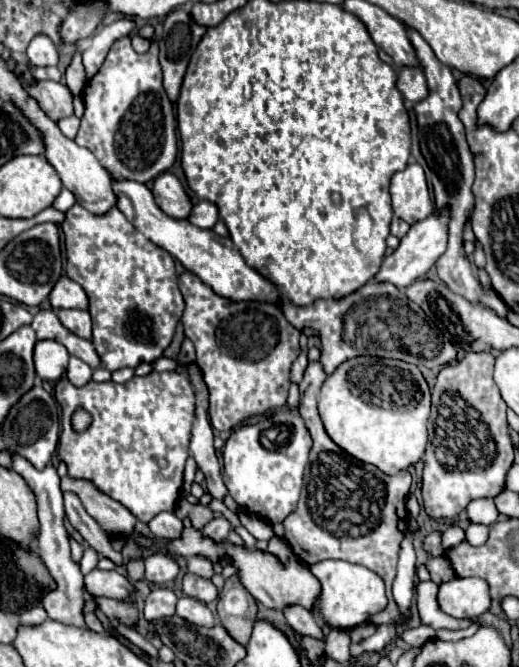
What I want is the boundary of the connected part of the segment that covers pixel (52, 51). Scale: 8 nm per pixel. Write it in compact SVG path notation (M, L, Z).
M37 35L29 47L27 47L27 59L31 65L35 67L49 67L49 65L57 65L57 47L49 41L49 37L45 35Z

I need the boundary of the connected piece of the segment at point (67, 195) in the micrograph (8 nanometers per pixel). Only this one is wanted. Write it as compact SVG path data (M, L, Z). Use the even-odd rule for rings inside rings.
M61 189L61 193L59 193L59 197L55 199L55 203L53 203L53 207L55 209L59 209L59 211L67 211L67 209L71 209L75 205L75 197L73 197L73 193L69 191L69 189Z

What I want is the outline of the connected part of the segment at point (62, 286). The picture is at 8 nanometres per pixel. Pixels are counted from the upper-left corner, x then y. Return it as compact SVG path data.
M65 275L55 283L55 287L49 295L49 301L55 311L57 309L87 309L89 307L83 287Z

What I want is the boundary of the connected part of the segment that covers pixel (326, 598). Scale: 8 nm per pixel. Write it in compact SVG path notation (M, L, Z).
M327 559L311 565L311 573L321 581L321 599L315 605L315 615L329 627L353 629L387 607L385 583L363 565Z

